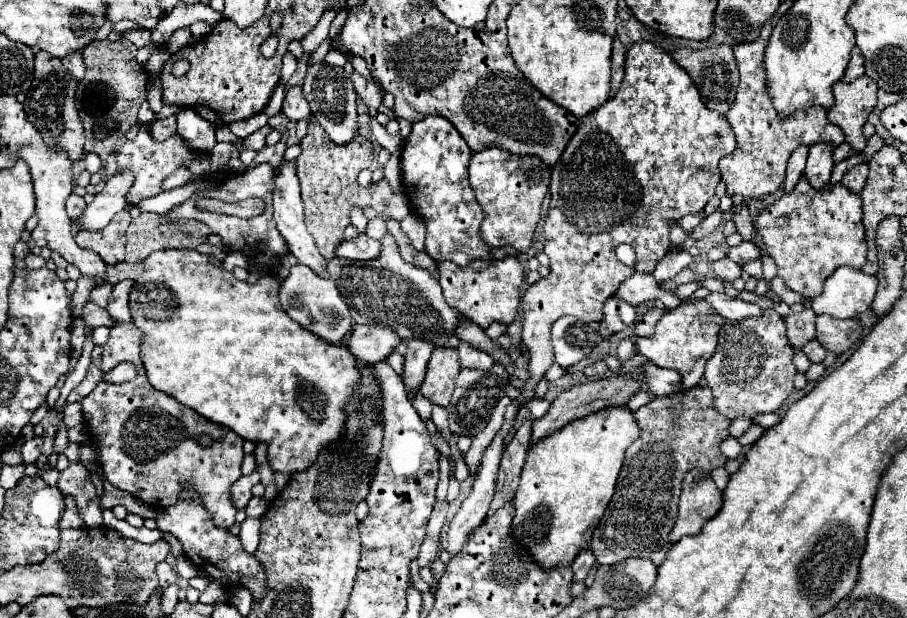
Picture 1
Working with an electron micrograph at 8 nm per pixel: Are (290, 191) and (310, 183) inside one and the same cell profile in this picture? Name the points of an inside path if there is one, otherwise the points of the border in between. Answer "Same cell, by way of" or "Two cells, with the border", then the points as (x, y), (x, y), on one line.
Two cells, with the border (295, 161), (307, 229), (314, 237), (320, 254), (328, 260)

